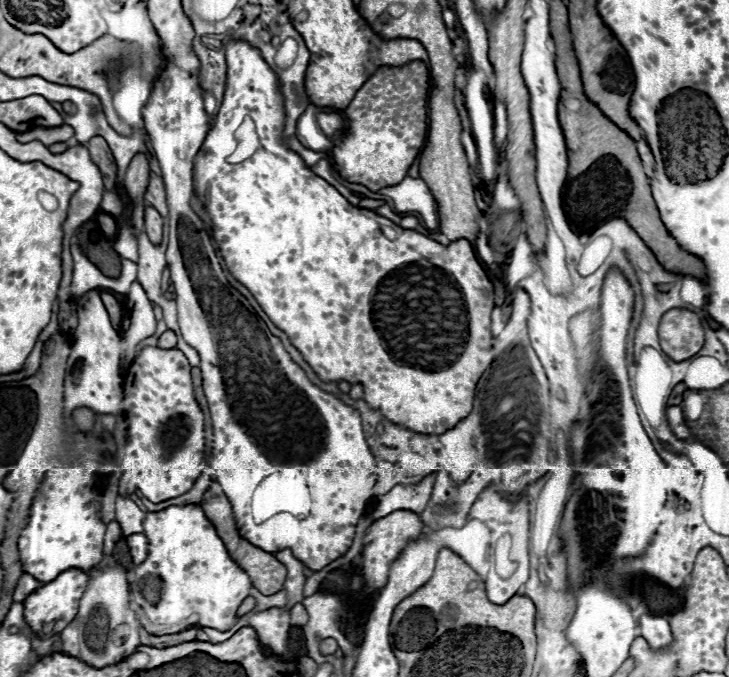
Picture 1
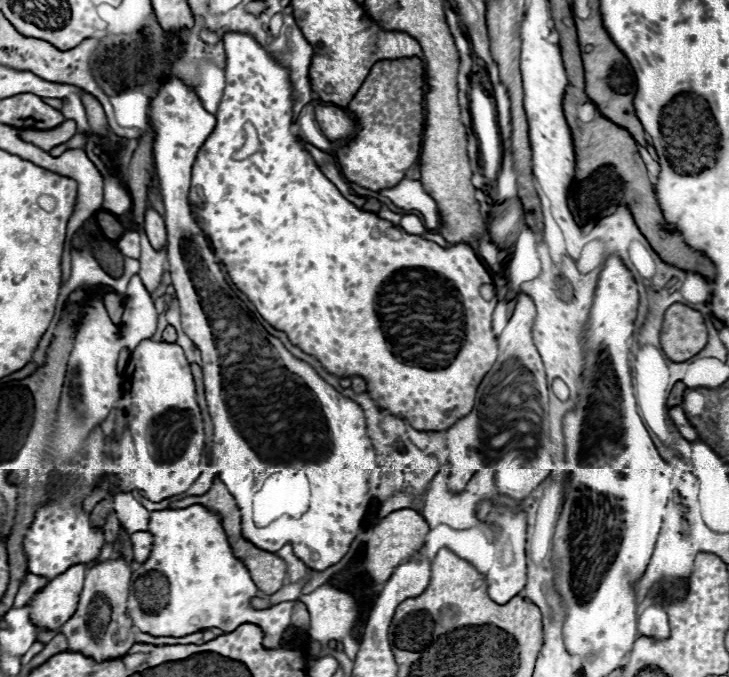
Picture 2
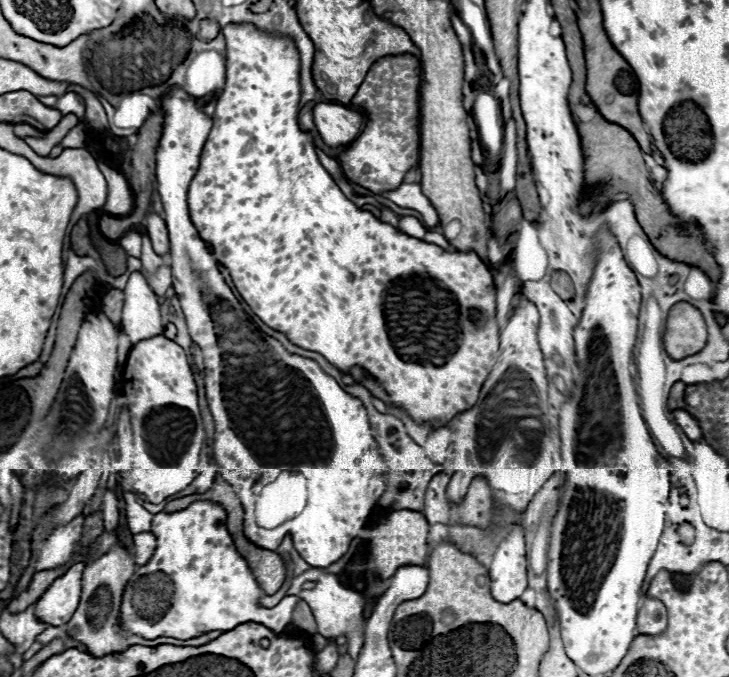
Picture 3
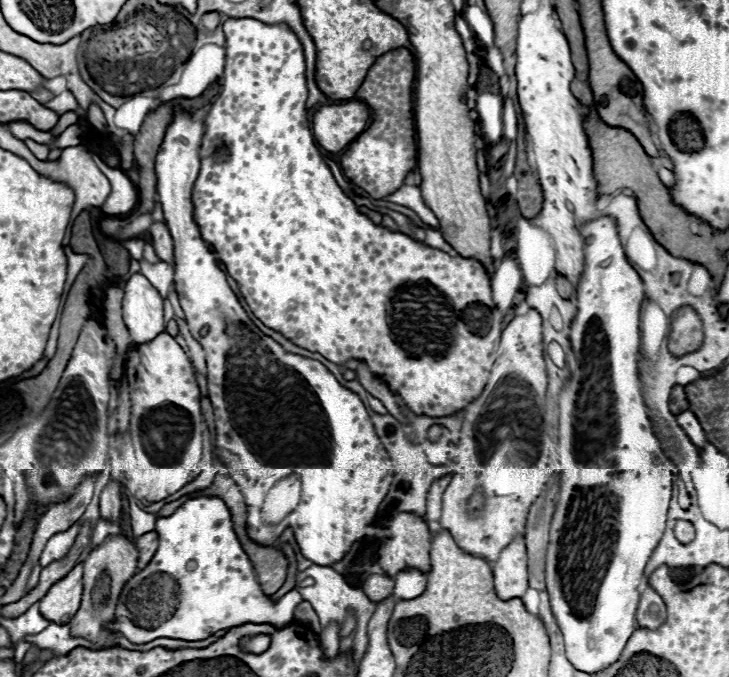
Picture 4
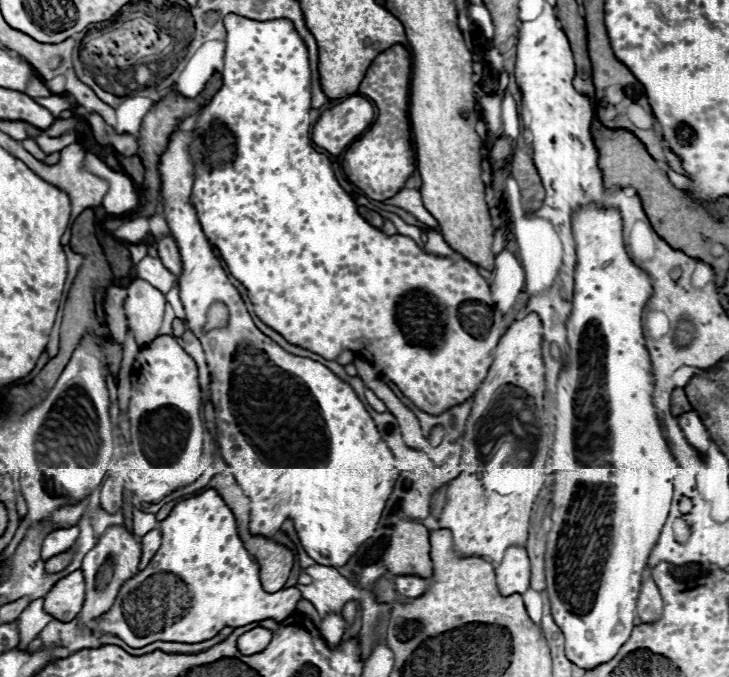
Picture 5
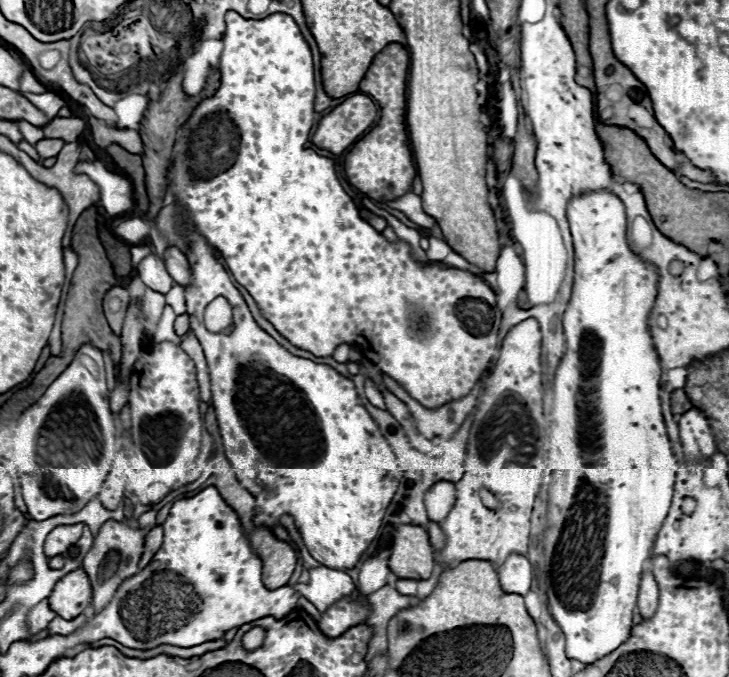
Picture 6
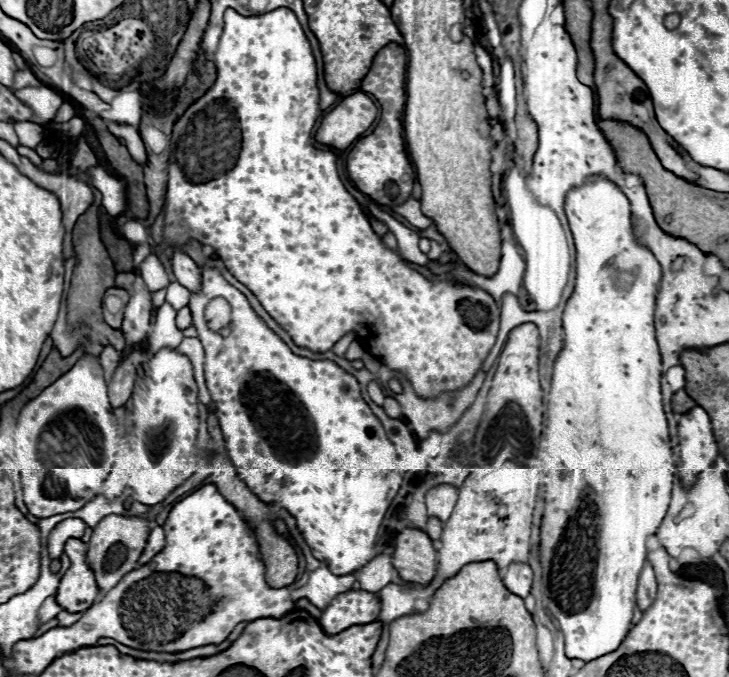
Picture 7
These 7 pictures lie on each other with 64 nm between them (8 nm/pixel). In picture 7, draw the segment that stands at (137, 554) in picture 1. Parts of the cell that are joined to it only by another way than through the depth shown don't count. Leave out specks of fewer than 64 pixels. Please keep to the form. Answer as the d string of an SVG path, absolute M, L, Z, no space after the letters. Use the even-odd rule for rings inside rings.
M156 526L156 528L152 528L152 532L148 536L148 544L146 544L146 548L144 548L138 564L142 566L142 564L150 562L162 548L164 548L164 530L160 526Z

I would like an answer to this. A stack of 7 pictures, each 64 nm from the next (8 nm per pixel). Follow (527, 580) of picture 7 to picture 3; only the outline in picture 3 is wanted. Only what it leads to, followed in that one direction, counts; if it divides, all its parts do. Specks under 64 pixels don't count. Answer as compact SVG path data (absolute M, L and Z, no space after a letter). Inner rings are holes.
M516 526L498 546L490 564L492 596L498 602L512 602L526 590L526 550L522 528Z

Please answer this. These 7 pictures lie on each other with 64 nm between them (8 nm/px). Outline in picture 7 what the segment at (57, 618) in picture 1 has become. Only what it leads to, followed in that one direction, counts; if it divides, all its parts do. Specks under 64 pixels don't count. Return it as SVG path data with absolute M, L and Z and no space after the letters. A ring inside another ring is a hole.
M70 538L64 547L64 553L72 564L60 580L56 602L60 602L60 606L68 612L88 610L100 594L94 572L86 560L86 552L87 544L80 538Z

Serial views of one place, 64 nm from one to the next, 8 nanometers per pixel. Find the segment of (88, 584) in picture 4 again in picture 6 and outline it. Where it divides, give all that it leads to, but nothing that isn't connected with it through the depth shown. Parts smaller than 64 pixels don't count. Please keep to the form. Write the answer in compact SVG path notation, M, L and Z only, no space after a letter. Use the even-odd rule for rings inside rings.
M108 520L102 524L98 534L94 536L92 548L82 560L82 566L88 572L90 582L92 582L92 610L94 612L102 610L110 602L112 594L116 592L116 586L120 586L120 582L128 578L128 574L136 574L142 550L144 550L142 528L130 526L128 522L116 522L116 520Z

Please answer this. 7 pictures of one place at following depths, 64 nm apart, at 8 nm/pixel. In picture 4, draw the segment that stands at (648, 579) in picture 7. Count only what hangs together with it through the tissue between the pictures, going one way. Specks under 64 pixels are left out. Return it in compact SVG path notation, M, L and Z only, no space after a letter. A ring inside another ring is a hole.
M646 586L646 590L640 596L640 604L638 604L638 624L640 628L658 628L664 624L666 618L666 606L662 602L662 598L656 594L654 588Z

